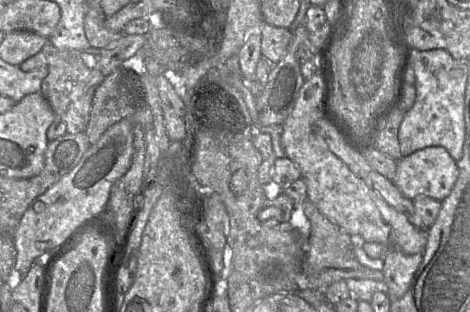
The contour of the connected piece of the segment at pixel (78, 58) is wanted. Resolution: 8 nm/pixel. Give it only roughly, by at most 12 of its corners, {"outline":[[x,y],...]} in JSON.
{"outline":[[146,35],[111,48],[48,43],[22,62],[48,67],[41,94],[68,134],[84,132],[106,76],[140,58]]}

